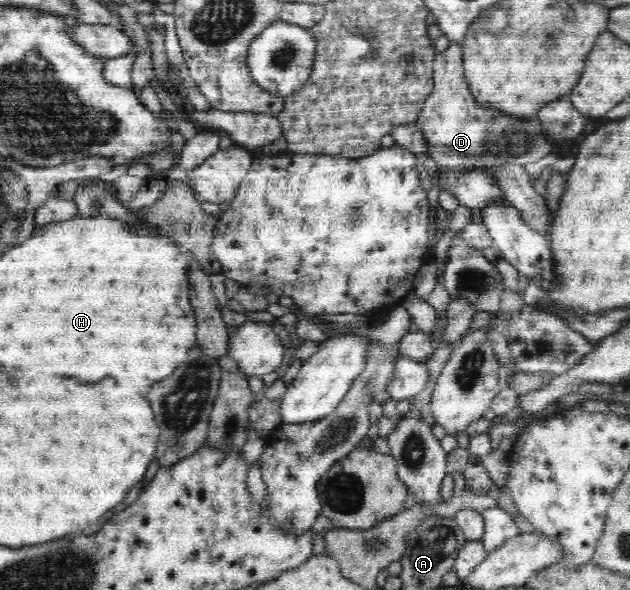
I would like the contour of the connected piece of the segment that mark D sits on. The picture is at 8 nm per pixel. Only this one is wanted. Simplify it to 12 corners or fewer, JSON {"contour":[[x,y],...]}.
{"contour":[[462,43],[435,55],[414,122],[438,173],[552,153],[538,117],[477,104]]}

